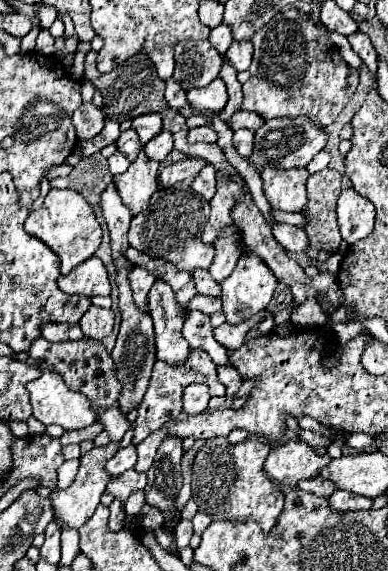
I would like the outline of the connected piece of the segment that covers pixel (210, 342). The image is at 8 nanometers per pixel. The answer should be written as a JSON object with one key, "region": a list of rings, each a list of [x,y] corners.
{"region":[[[190,310],[186,314],[186,322],[184,322],[184,330],[182,330],[184,338],[190,344],[190,350],[204,350],[212,362],[216,366],[228,366],[228,352],[222,344],[218,344],[212,336],[212,326],[210,326],[210,318],[198,310]]]}

